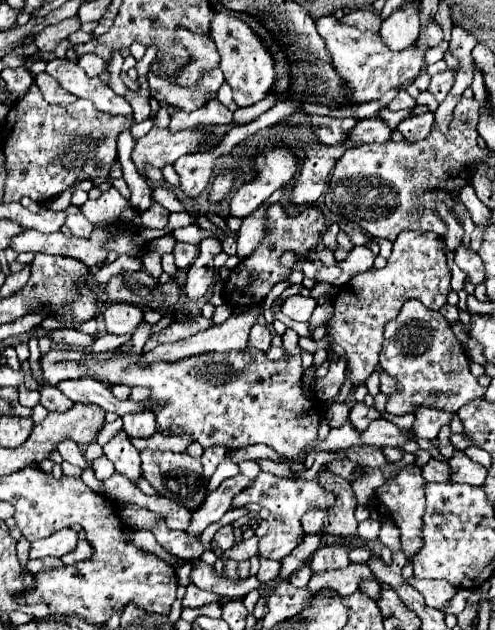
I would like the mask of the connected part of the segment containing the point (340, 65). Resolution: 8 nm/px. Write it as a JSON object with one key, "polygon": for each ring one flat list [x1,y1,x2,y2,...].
{"polygon":[[335,16,319,18,317,32,325,40,325,48,331,54,331,66,341,76,343,86,347,90,351,90,351,96,347,98,347,102,353,102,353,104,379,100,385,92,389,92,401,84,413,82,421,72,421,66,425,62,425,52,431,46,437,46,439,42,443,42,443,28,441,28,441,24,437,24,435,16,431,16,427,20,425,28,419,32,419,38,415,42,411,42,411,46,407,46,407,50,401,50,401,52,389,50,383,44,383,38,379,32,371,32,371,30,359,32,355,26,343,24]]}

